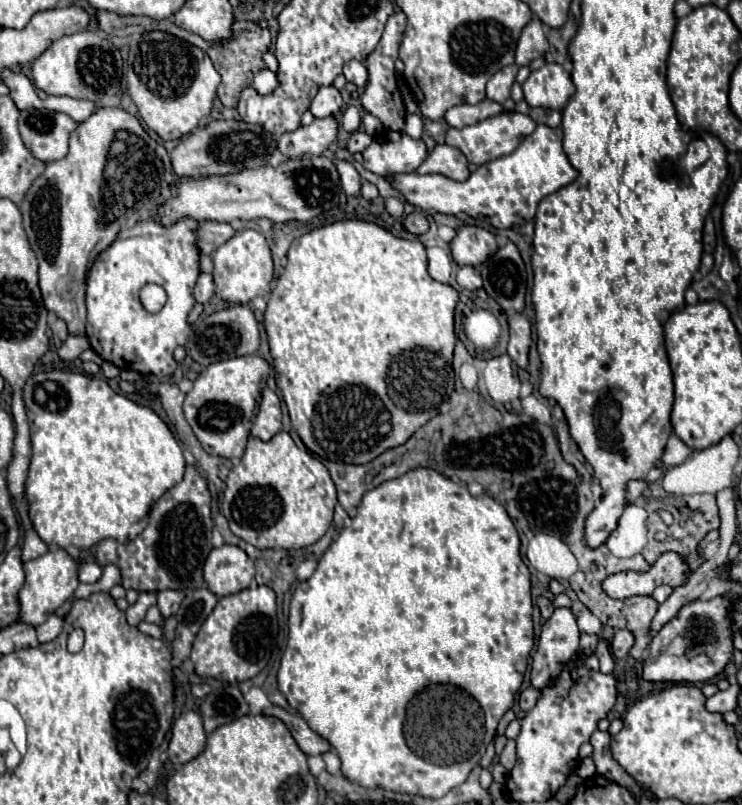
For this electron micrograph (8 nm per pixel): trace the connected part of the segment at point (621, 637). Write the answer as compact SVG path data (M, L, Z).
M626 629L616 631L616 633L614 633L614 637L612 637L612 641L610 641L612 655L614 655L616 659L626 657L626 655L628 655L628 651L630 651L630 647L632 647L632 643L634 643L634 637L632 637L632 633L630 633L630 631L626 631Z

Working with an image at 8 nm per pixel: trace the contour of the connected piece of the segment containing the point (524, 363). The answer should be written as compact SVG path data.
M510 313L508 315L508 325L510 325L510 341L508 341L508 355L510 359L526 369L528 367L528 351L530 351L530 323L526 319L526 315L520 313Z

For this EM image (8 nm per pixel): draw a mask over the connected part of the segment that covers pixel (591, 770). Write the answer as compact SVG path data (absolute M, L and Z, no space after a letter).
M587 757L581 759L576 772L578 776L580 776L583 779L594 776L596 769L592 758Z

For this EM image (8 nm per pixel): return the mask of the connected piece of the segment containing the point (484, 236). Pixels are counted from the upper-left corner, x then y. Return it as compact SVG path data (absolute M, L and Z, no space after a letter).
M464 225L462 229L458 229L454 241L450 243L452 249L452 259L458 265L482 265L488 261L490 255L496 253L498 245L496 245L496 237L482 227L472 227L472 225Z

